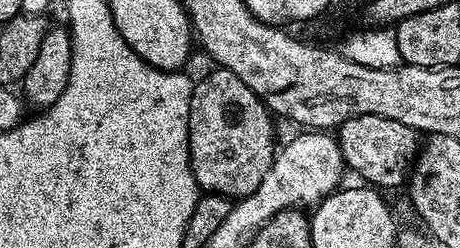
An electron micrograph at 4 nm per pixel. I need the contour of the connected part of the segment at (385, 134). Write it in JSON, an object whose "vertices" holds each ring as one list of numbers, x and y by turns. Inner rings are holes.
{"vertices":[[358,115,346,119,338,126,338,140,342,159,349,170,361,177,361,182,380,191,396,189,409,180,410,170,418,156,417,130,398,123,398,119,386,119,378,115]]}

